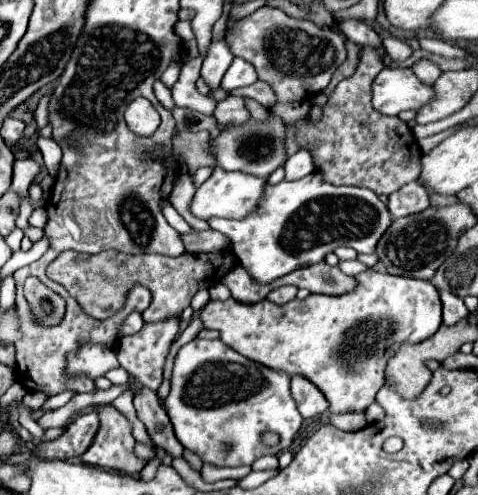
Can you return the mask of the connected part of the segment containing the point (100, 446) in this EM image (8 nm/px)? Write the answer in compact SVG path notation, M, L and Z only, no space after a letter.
M110 405L98 409L98 415L100 431L82 455L82 461L104 469L118 469L128 475L140 473L146 461L134 453L136 439L132 435L132 423Z

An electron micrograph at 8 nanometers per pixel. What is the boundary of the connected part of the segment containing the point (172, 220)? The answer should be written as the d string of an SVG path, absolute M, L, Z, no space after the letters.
M164 201L164 205L162 205L162 213L164 213L164 217L168 219L168 223L170 223L178 233L186 233L186 231L192 229L192 227L180 217L180 213L170 205L170 201Z

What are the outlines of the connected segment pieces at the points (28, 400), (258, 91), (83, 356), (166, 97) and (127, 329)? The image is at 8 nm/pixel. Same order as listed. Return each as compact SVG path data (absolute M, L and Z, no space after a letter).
M26 393L24 395L24 405L30 407L30 411L36 411L38 407L42 407L42 403L48 399L48 395L44 393Z
M256 81L254 85L248 85L248 87L242 87L242 89L234 89L232 93L238 95L238 97L252 97L266 109L272 109L276 105L276 93L266 81Z
M94 343L80 347L80 351L76 351L76 355L68 357L70 375L88 375L92 379L98 379L114 367L120 367L115 352L108 347L100 347Z
M160 80L156 81L153 86L154 93L158 101L168 110L173 110L175 107L171 91Z
M140 313L128 315L128 319L120 327L120 337L122 335L134 335L134 333L138 333L142 329L142 325L144 325L144 321L142 321L142 315Z

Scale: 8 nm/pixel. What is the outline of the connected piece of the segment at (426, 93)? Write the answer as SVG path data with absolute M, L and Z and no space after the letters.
M382 69L372 85L372 103L384 115L398 115L400 111L418 111L436 97L434 85L422 83L412 69Z

